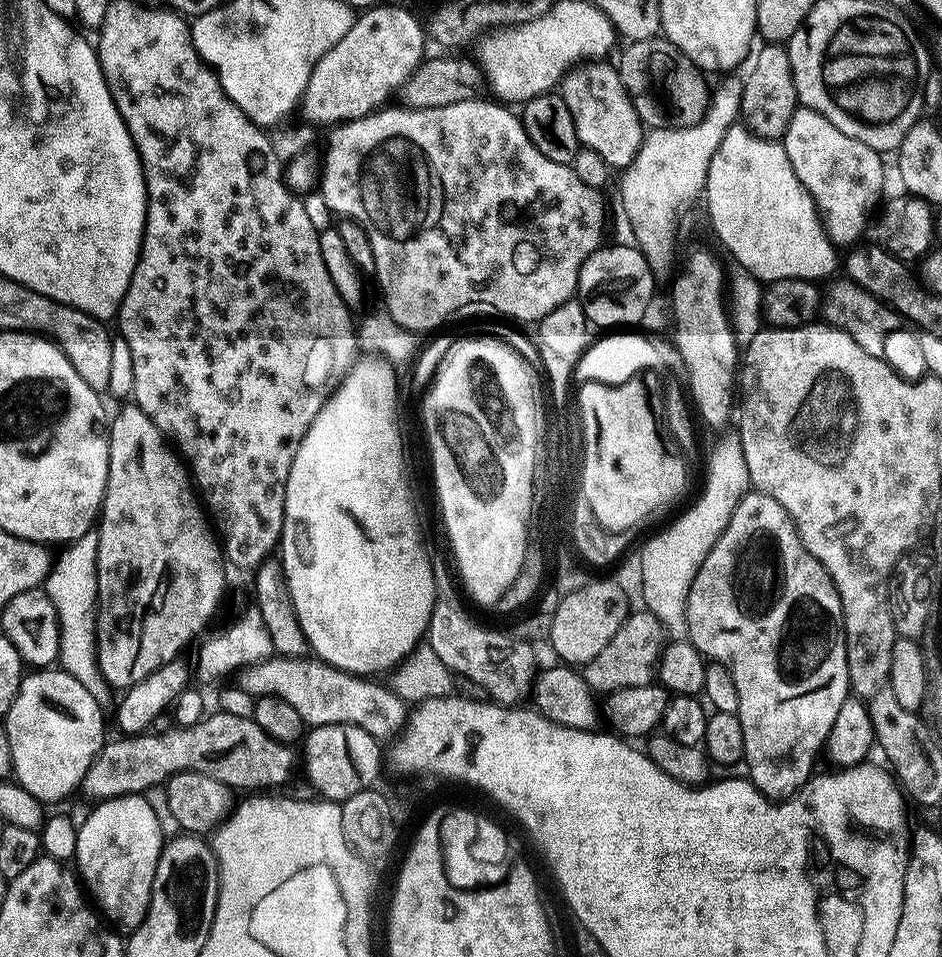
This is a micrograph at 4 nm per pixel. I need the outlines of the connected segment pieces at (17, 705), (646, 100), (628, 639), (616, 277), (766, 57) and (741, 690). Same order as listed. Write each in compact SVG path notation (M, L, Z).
M56 666L29 671L21 679L18 694L2 720L2 726L10 738L15 782L41 802L60 800L70 792L75 793L84 780L86 770L90 770L94 758L106 743L104 716L105 709L95 702L94 694L90 694L90 690L86 690L86 686L82 686L82 682L78 682L78 678L74 678L69 672Z
M657 34L645 40L633 40L629 48L620 56L618 71L622 86L628 92L628 97L638 110L638 118L644 123L645 129L654 128L689 128L704 119L704 113L710 103L710 88L705 73L693 64L689 56L684 56L663 35Z
M647 610L633 611L622 622L618 634L610 638L606 650L590 663L583 665L582 675L589 688L596 694L607 694L614 690L646 686L657 679L662 664L662 653L670 637L664 630L664 623Z
M628 244L597 248L580 268L580 277L576 283L578 299L584 306L589 325L597 329L620 330L625 326L636 326L632 324L638 323L652 304L652 268L640 249Z
M768 42L765 48L751 61L752 69L748 77L742 80L740 93L740 116L743 123L753 132L767 137L768 140L779 141L790 126L790 118L794 118L798 107L794 74L790 66L790 54L787 47L780 42Z
M749 490L738 502L726 530L718 538L718 542L706 554L706 562L698 570L694 582L690 586L688 595L688 635L687 639L709 661L726 666L734 678L734 686L738 686L738 715L742 722L742 742L744 743L743 767L748 767L747 779L757 790L777 802L794 795L808 783L813 775L812 763L816 755L821 755L826 738L830 734L830 726L834 726L834 718L838 718L838 710L842 710L842 702L850 698L848 687L848 663L846 662L846 642L844 641L844 615L840 599L836 593L834 582L830 574L806 550L806 546L800 541L800 535L796 532L796 523L764 492Z

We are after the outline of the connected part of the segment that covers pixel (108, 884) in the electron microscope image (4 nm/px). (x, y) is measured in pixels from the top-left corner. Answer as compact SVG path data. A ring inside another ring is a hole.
M144 794L119 796L113 800L99 801L89 811L86 822L82 822L82 826L76 829L76 833L78 834L78 846L74 857L74 868L86 889L87 895L94 901L95 907L117 929L131 930L137 928L148 912L148 903L152 897L152 883L158 866L160 850L166 843L146 796Z

